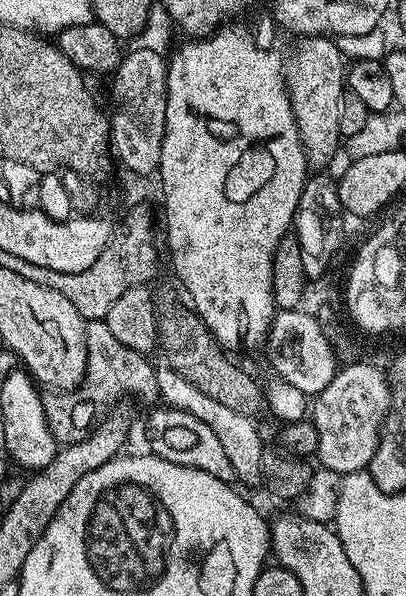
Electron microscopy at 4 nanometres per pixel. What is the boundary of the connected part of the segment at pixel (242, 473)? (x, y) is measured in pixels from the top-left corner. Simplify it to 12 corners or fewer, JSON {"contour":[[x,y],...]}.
{"contour":[[172,366],[158,395],[215,432],[234,479],[261,486],[267,446],[258,423],[211,400]]}

